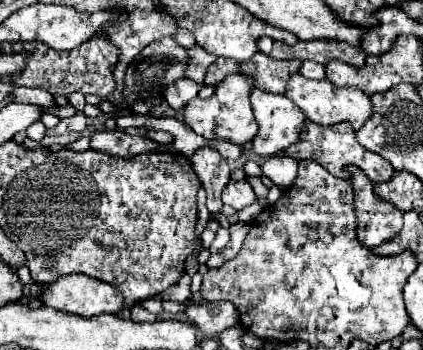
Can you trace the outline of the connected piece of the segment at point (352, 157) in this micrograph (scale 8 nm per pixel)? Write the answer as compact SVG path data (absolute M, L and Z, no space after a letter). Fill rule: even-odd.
M306 122L306 128L302 130L298 142L294 146L288 146L288 150L284 150L284 156L290 156L294 160L314 160L320 166L324 166L332 176L342 178L342 172L348 164L362 168L362 172L372 180L372 182L388 182L394 174L394 168L390 166L390 162L386 162L380 154L368 152L366 148L362 148L356 138L354 138L354 130L350 126L350 122L342 122L342 124L334 124L332 126L318 126L314 122Z

